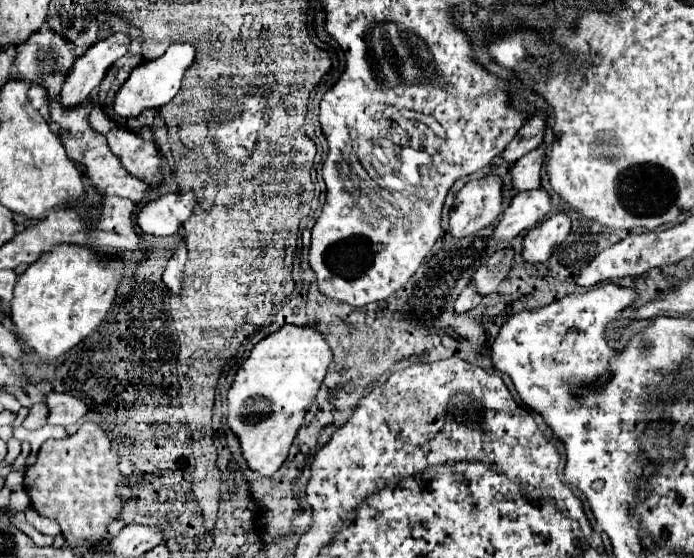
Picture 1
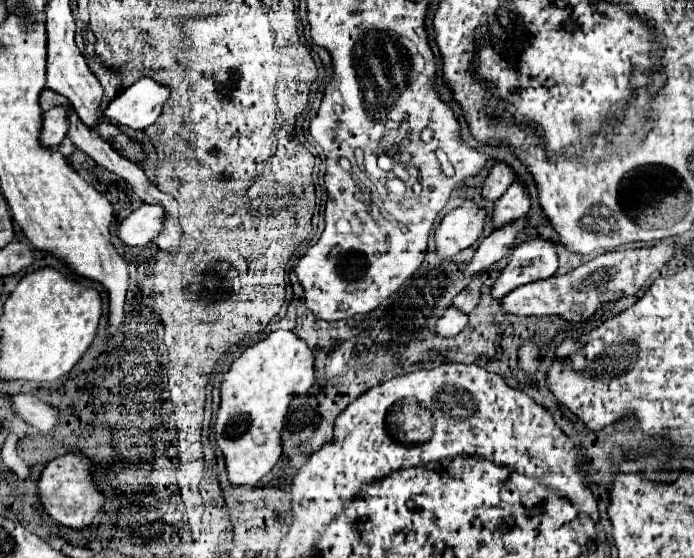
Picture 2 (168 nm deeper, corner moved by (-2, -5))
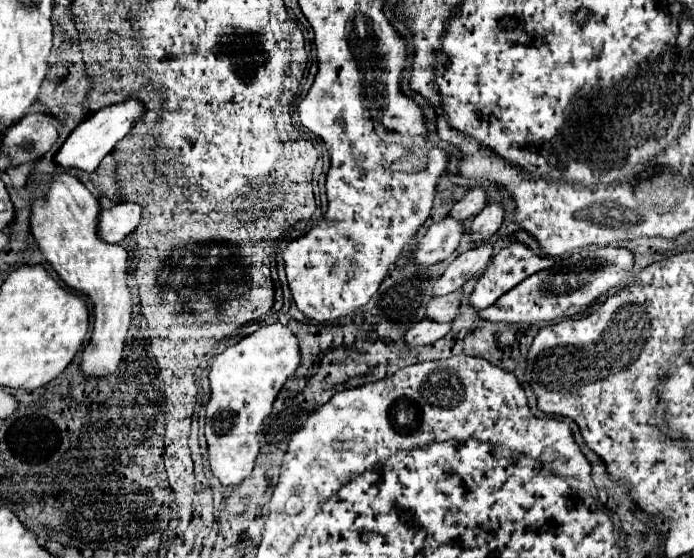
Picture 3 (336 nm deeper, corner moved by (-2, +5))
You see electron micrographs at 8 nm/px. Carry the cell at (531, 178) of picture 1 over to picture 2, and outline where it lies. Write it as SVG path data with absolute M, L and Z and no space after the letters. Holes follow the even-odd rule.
M515 181L509 185L509 189L503 193L503 197L495 201L495 209L491 213L493 227L495 229L505 227L505 225L525 217L527 211L529 211L529 195L527 195L525 187L519 181Z

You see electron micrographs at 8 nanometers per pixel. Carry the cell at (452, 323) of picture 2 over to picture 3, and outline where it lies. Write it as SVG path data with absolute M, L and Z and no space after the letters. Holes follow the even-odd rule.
M423 319L409 329L407 341L409 341L409 345L427 345L427 343L433 343L433 341L441 339L443 335L447 335L449 329L451 329L451 323Z

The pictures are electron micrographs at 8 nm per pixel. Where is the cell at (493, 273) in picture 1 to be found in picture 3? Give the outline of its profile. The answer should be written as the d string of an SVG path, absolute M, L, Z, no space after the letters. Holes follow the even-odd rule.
M463 289L453 291L449 295L441 295L441 297L433 297L427 305L427 313L425 317L435 319L435 321L453 321L459 307L461 307L461 299L463 299Z

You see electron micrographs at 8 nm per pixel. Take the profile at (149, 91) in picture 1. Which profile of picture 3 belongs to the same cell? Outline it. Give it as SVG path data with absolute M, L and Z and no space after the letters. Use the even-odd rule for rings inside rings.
M129 97L123 103L115 103L115 105L109 105L109 107L103 107L99 111L91 113L67 137L67 141L55 155L55 161L61 167L77 167L83 171L95 171L97 165L101 163L101 159L115 147L117 141L121 141L133 129L137 119L141 119L145 113L147 113L147 109L145 109L143 101L139 101L137 97Z

